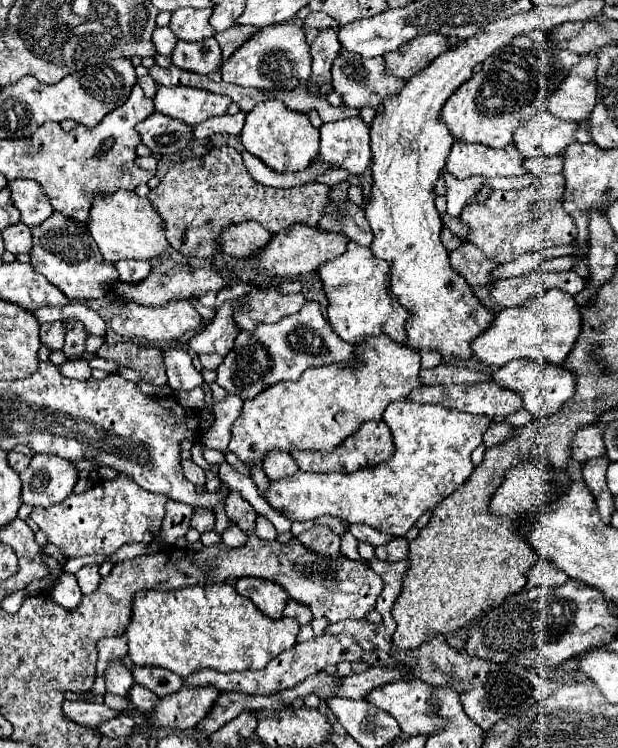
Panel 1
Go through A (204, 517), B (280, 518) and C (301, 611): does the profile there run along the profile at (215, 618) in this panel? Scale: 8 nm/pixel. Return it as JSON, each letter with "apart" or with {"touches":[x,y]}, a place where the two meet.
{"A":"apart","B":"apart","C":{"touches":[292,618]}}

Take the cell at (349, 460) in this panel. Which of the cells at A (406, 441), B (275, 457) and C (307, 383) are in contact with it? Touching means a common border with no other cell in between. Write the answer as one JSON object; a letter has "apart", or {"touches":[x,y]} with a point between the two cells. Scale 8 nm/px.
{"A":{"touches":[361,468]},"B":{"touches":[295,461]},"C":{"touches":[340,443]}}

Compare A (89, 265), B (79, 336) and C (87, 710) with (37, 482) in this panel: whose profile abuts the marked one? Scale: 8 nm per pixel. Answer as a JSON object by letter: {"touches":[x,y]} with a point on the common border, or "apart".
{"A":"apart","B":"apart","C":"apart"}

